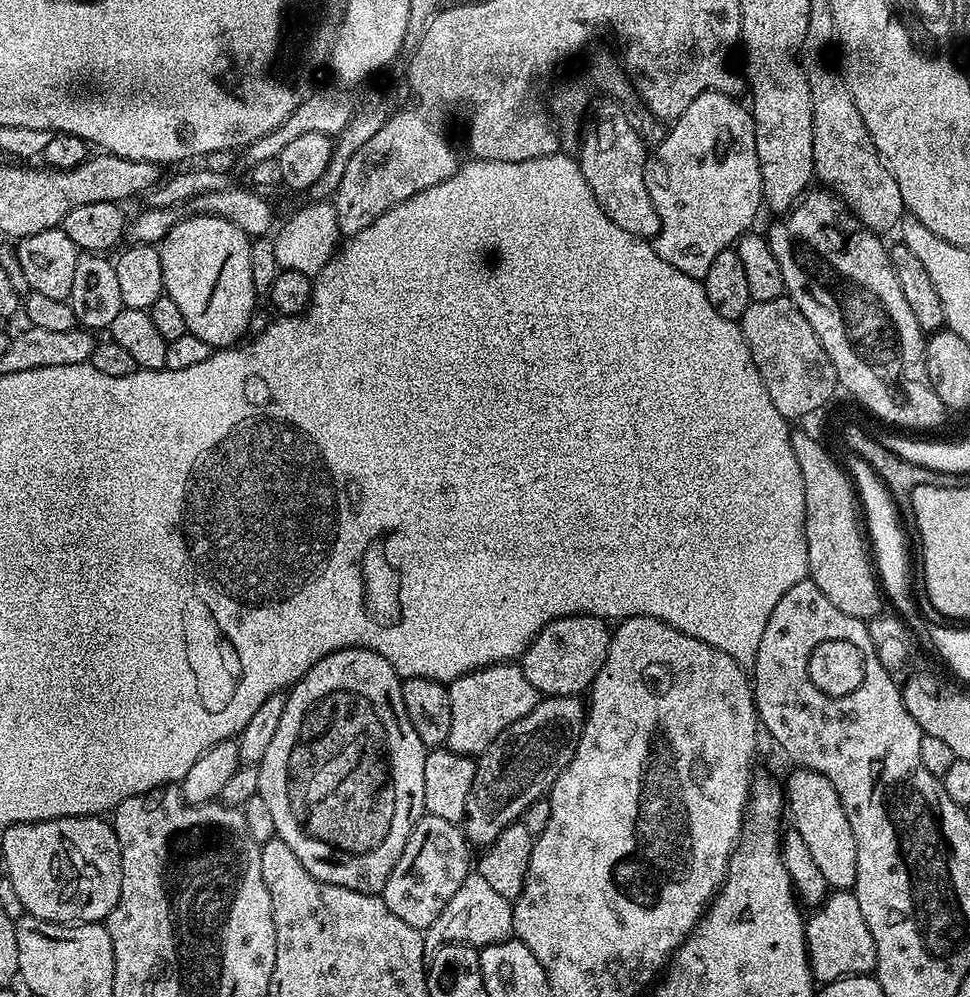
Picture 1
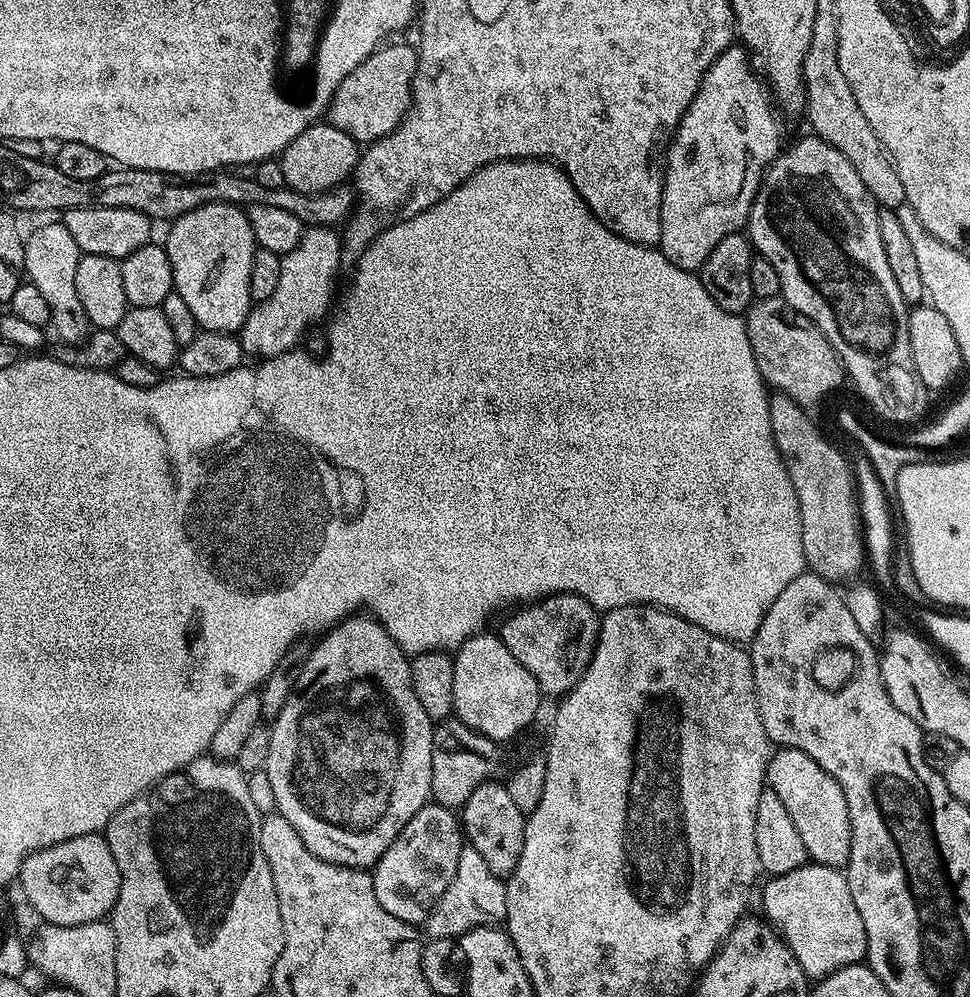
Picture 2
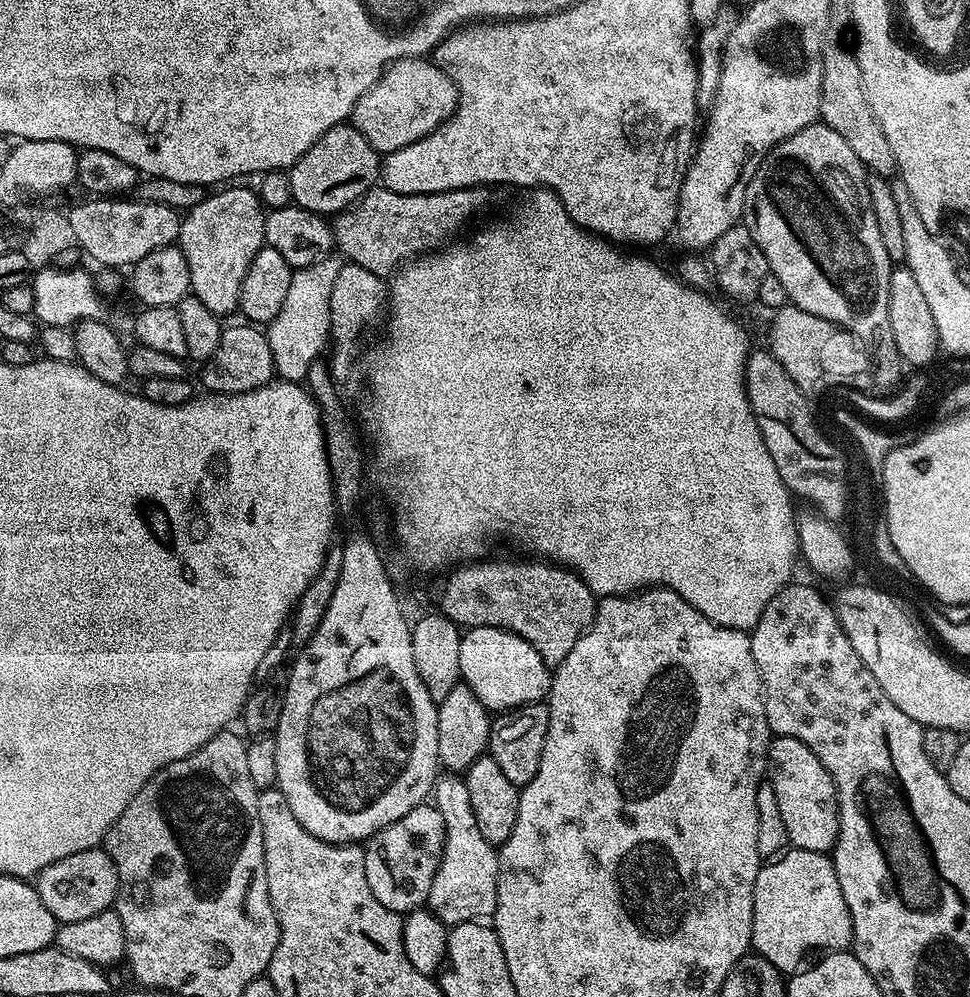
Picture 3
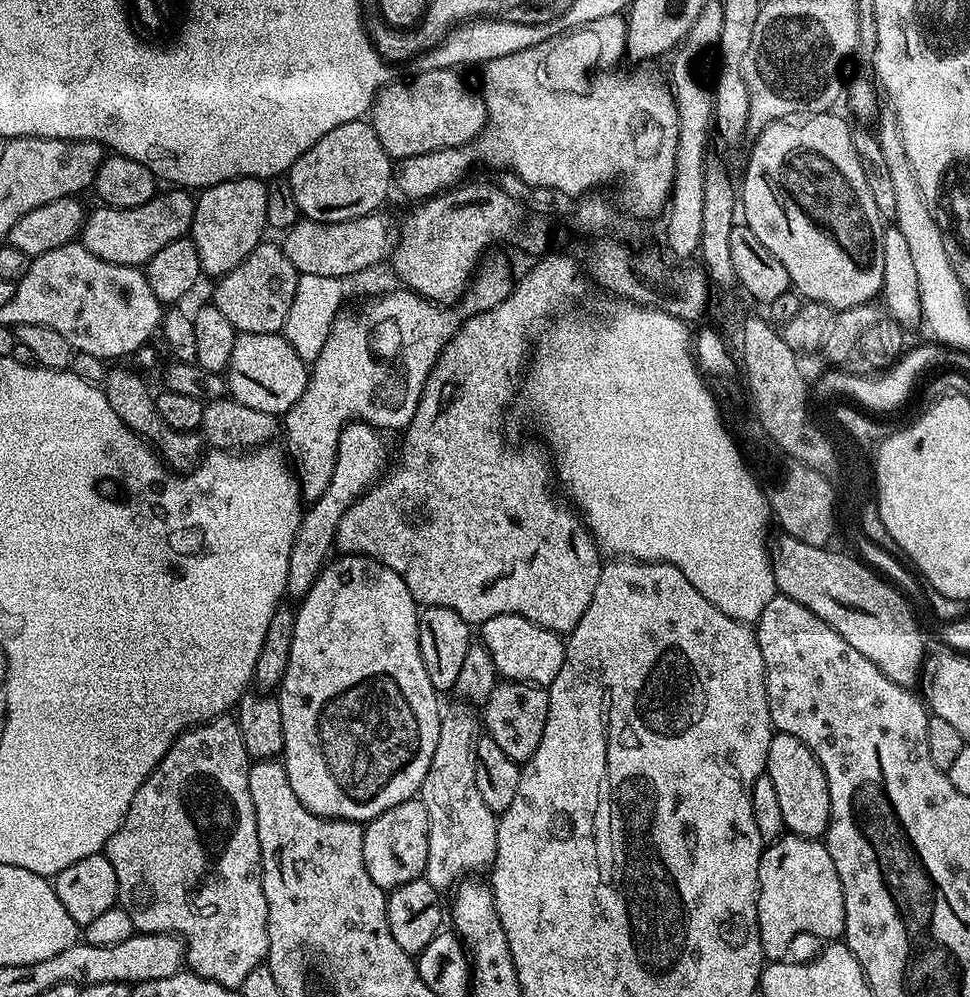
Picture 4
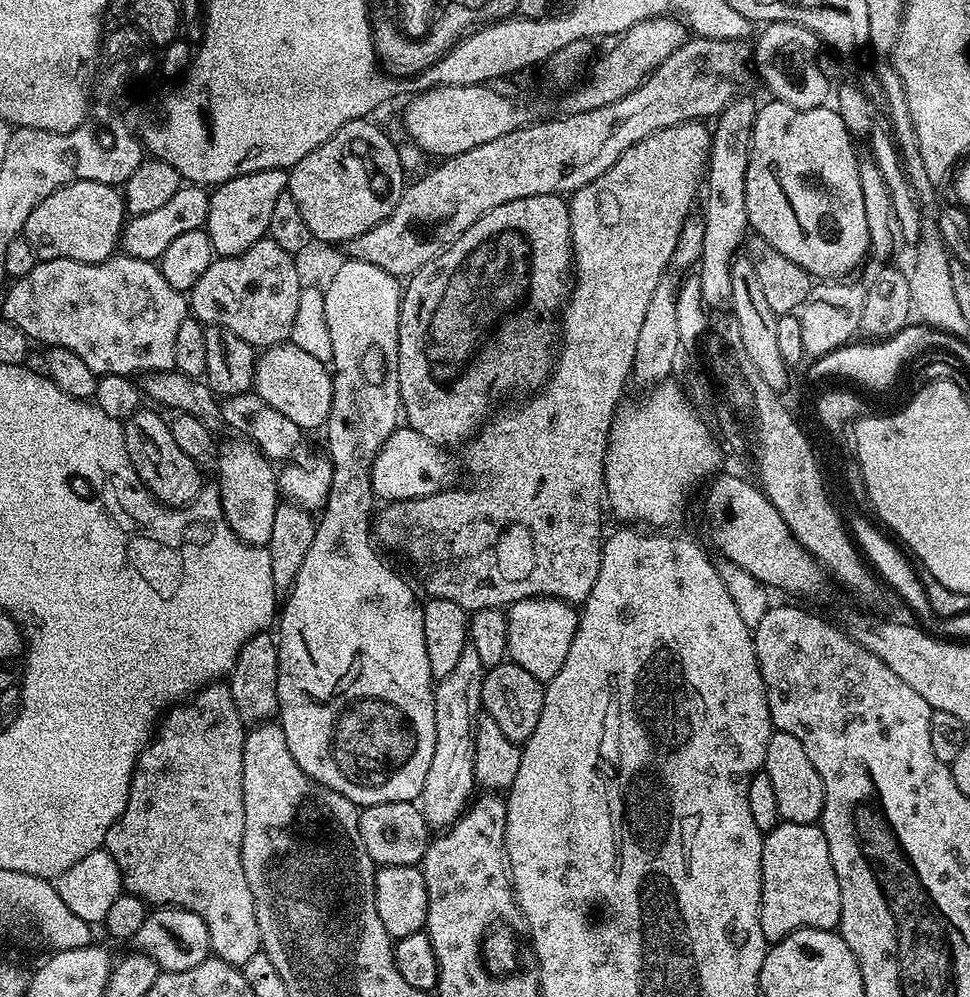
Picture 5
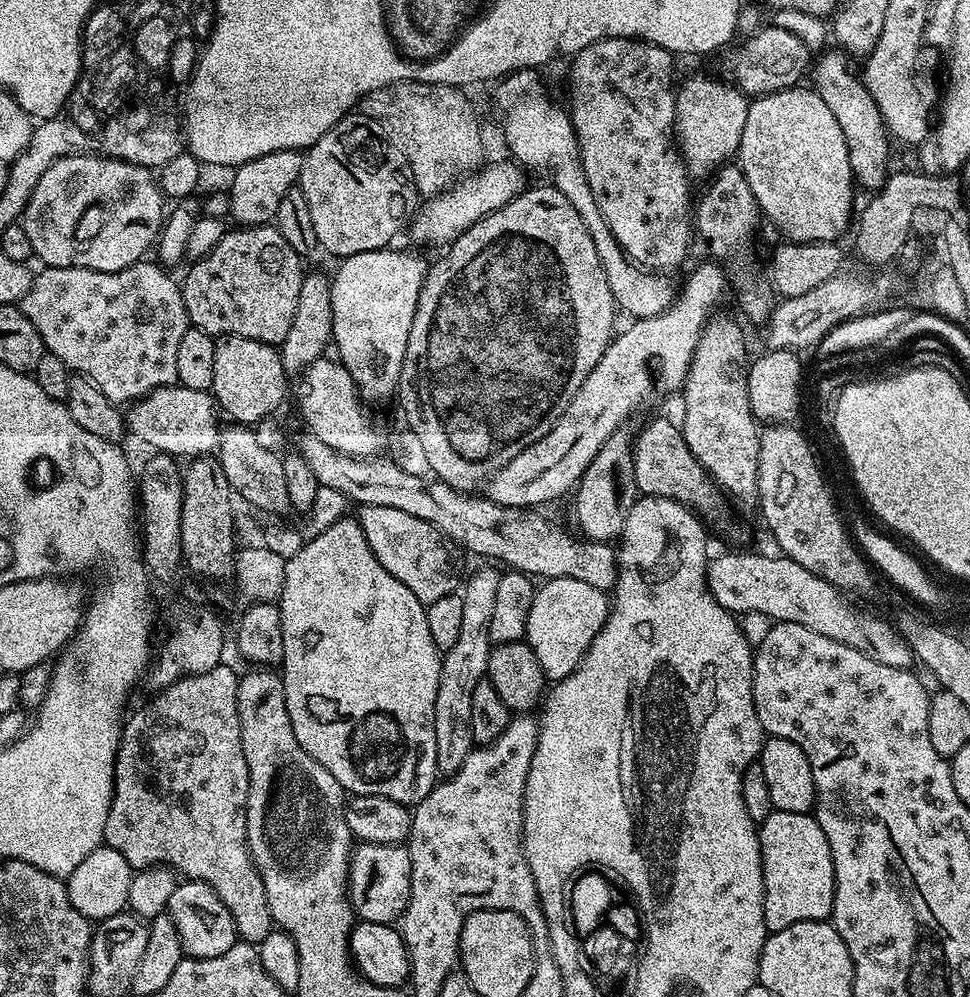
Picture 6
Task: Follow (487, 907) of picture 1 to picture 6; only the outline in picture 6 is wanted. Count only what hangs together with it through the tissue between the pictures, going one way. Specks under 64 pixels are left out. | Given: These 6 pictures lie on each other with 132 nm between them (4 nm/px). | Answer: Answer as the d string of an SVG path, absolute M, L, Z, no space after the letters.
M480 568L459 593L462 598L462 627L454 646L450 646L440 661L438 694L434 698L434 730L436 731L436 770L441 777L454 775L472 751L472 715L470 701L474 686L485 679L488 659L494 647L490 638L490 617L494 598L498 595L501 573L492 568Z

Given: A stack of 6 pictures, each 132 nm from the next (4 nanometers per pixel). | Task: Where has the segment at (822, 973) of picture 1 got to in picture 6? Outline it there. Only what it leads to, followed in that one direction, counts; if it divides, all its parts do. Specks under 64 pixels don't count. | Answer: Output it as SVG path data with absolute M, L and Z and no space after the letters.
M772 811L758 826L764 875L764 921L769 933L794 922L828 920L834 906L834 862L830 842L815 815Z

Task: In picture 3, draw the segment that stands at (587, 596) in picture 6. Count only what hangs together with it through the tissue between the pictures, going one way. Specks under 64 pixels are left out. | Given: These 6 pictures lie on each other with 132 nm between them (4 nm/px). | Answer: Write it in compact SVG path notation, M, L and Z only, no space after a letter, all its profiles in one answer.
M494 626L470 628L461 635L458 666L461 681L474 690L478 702L492 714L509 712L523 704L541 703L552 688L552 672L542 654L526 638Z

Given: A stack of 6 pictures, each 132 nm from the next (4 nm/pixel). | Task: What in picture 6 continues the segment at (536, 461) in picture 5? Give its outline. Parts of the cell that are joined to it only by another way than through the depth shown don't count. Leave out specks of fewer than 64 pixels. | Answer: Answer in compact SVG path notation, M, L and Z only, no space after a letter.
M696 76L684 85L679 85L676 93L674 139L680 157L688 168L689 177L711 177L716 169L729 163L740 149L750 100L735 84L724 80L715 80L712 76Z

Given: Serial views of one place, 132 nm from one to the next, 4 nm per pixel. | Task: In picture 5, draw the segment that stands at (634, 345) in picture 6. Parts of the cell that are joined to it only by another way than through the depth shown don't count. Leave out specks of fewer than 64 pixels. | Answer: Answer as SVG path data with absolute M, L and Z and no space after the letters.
M407 426L397 427L396 431L386 438L382 450L372 463L372 491L384 502L394 500L415 500L418 496L429 496L445 492L457 483L456 468L445 449L439 444L430 442L418 434L418 430Z

